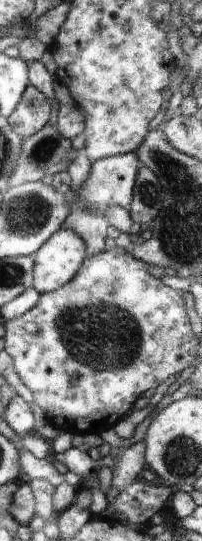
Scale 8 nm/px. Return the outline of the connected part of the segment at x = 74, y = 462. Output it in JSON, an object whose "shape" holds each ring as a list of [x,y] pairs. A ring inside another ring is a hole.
{"shape":[[[71,447],[71,449],[64,453],[52,454],[51,458],[61,462],[68,470],[81,477],[82,486],[88,487],[92,497],[91,514],[99,515],[106,508],[104,506],[106,501],[99,487],[101,465],[98,464],[98,461],[93,460],[87,452],[77,447]]]}

